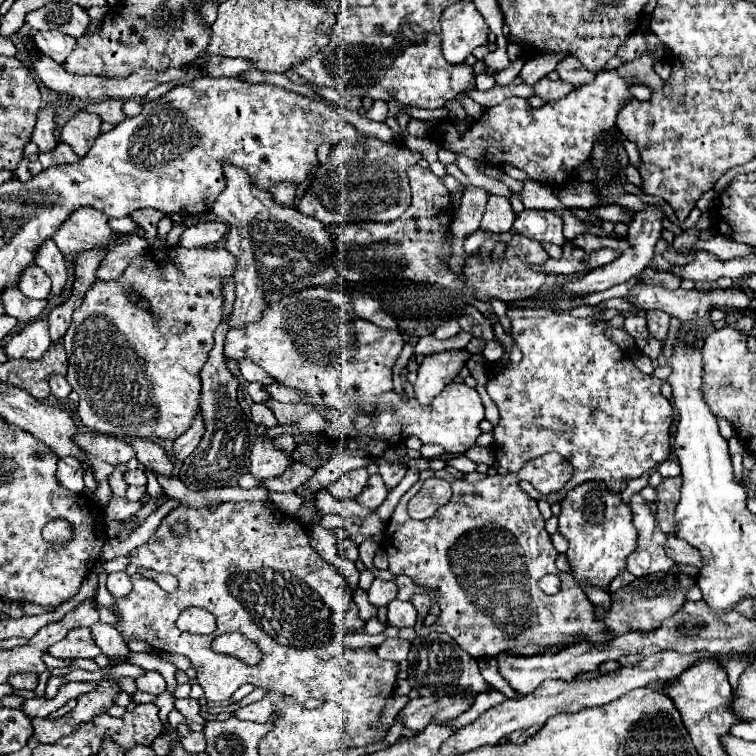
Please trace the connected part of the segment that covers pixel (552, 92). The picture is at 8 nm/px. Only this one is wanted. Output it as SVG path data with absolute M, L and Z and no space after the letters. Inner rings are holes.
M544 76L544 78L540 78L540 80L534 84L534 90L536 90L536 96L544 98L546 102L550 102L550 100L558 100L558 98L564 98L566 94L570 94L570 92L574 90L574 86L568 84L568 82L564 82L564 80L552 82L552 80L548 80L548 78Z

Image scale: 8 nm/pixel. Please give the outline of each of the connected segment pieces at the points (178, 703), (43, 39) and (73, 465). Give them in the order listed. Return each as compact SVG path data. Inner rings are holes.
M176 698L176 700L174 700L174 708L176 708L184 718L188 718L188 720L192 720L192 722L198 722L198 724L204 722L204 718L200 716L200 704L198 704L198 700L192 700L192 698Z
M48 30L48 32L40 32L38 36L34 36L34 44L36 44L36 48L38 48L44 56L52 58L54 62L64 64L66 56L68 56L68 54L74 50L74 46L76 46L76 40L74 40L72 36L60 34L58 30Z
M68 456L68 458L60 458L58 460L58 470L56 470L56 478L60 482L60 486L64 486L66 490L72 490L76 494L80 494L84 490L84 482L82 482L82 466L80 462L76 462L76 458Z

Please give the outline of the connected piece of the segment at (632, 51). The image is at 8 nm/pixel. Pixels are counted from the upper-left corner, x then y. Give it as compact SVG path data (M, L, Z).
M634 32L616 52L616 58L620 58L622 62L630 62L638 56L642 56L646 50L646 40L642 36L642 32Z

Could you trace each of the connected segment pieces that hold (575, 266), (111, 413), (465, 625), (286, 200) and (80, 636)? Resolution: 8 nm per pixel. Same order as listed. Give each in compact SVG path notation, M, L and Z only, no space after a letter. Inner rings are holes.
M566 242L562 250L564 250L564 254L560 260L548 258L542 266L532 266L532 268L536 272L544 272L544 274L572 276L572 274L582 274L582 272L588 272L596 267L606 266L620 256L620 252L612 252L608 248L588 254L582 248L574 246L572 242Z
M176 246L176 248L166 248L166 250L146 250L142 256L134 258L130 262L130 266L124 270L124 274L118 280L94 282L90 286L90 290L84 296L82 306L72 316L72 324L66 332L66 336L62 338L64 350L68 354L68 364L70 364L66 378L68 378L68 384L72 386L72 390L80 394L78 416L88 430L112 434L112 436L142 436L142 438L160 438L160 440L174 440L180 434L184 434L184 430L188 430L188 426L200 412L200 370L202 370L204 362L208 360L208 352L214 346L214 330L222 318L222 286L234 274L234 268L236 268L236 258L226 248L186 250L186 248ZM128 288L136 290L144 300L148 300L152 310L142 310L136 304L132 304L128 298Z
M548 452L532 462L526 462L518 474L494 474L474 484L450 476L446 470L420 472L420 480L400 498L384 530L384 552L388 554L390 572L394 576L404 574L412 578L416 586L440 590L440 616L432 626L424 626L424 618L432 608L430 596L412 596L412 604L418 610L418 620L414 624L418 636L448 632L454 642L476 660L486 656L494 658L516 646L560 646L572 636L580 636L580 642L590 644L604 644L612 640L604 622L596 618L594 606L586 598L584 590L576 586L576 580L570 574L556 568L554 560L558 552L544 528L538 502L518 488L518 482L527 480L547 495L561 490L570 476L572 466L556 452ZM432 476L444 478L452 484L452 498L448 504L438 508L432 518L412 520L406 506L410 498L418 494L424 480ZM546 574L560 576L562 586L554 596L548 596L538 588L538 580Z
M278 182L272 188L272 196L276 202L284 206L294 206L294 196L296 196L296 184L294 182Z
M76 628L72 630L64 640L48 646L48 654L54 658L96 658L100 654L100 648L96 646L90 628Z

